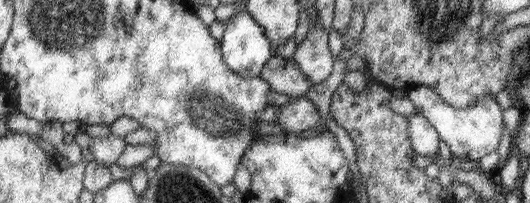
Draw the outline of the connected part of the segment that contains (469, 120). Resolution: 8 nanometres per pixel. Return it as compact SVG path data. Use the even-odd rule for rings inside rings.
M421 86L413 87L408 92L408 98L420 113L438 133L440 140L447 143L454 159L479 161L483 156L498 151L501 136L504 132L503 108L493 97L487 96L478 101L473 107L457 109L444 101L434 88Z

